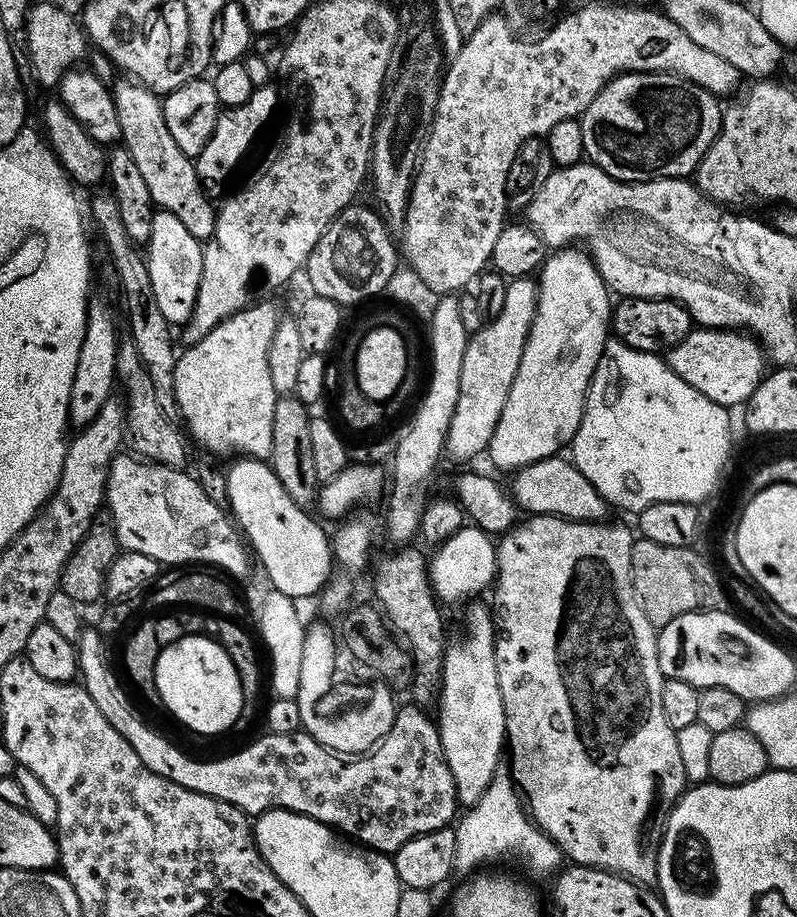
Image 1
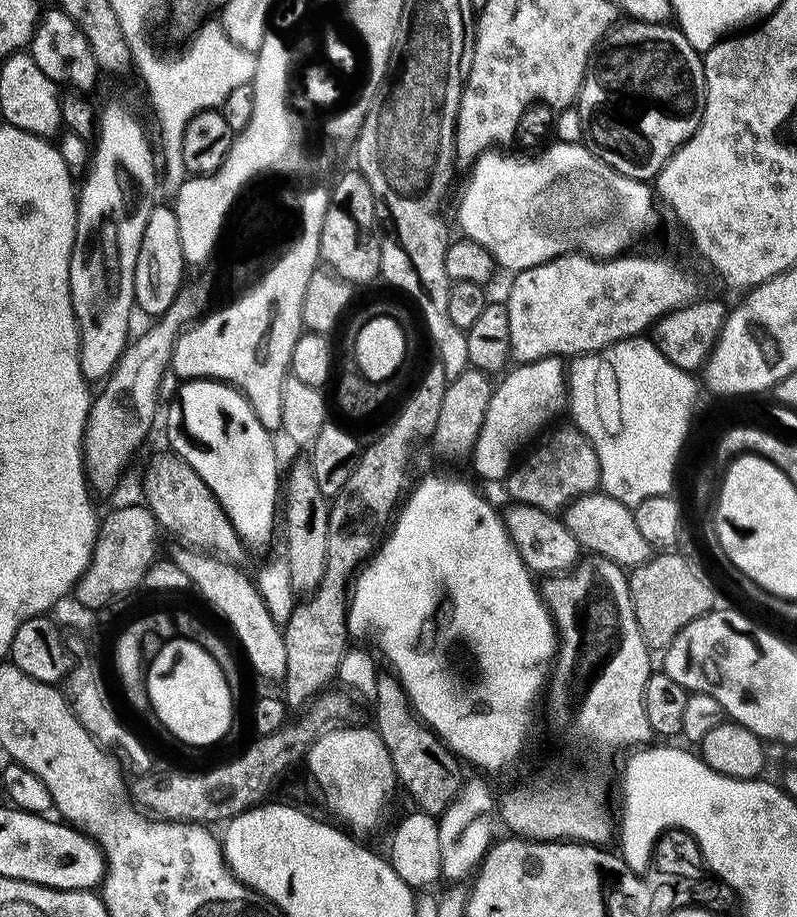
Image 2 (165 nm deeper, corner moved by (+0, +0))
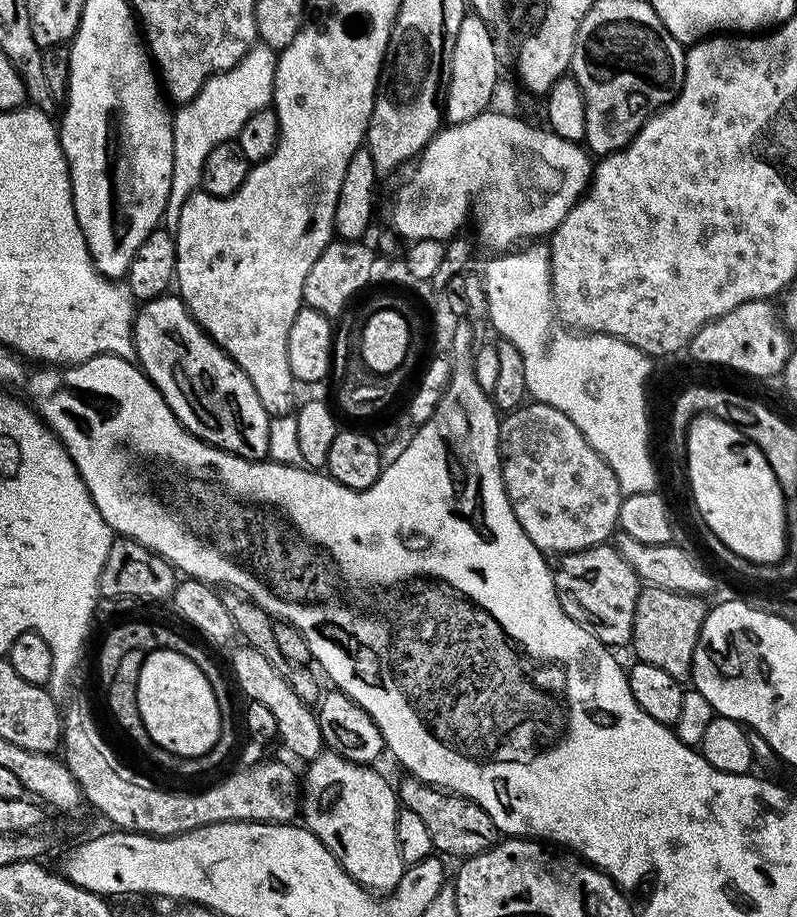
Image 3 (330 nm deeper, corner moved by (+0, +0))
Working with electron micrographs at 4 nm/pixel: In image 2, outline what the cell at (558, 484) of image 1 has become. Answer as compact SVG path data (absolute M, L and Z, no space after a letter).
M602 490L589 492L587 496L579 496L577 500L572 501L563 509L562 519L585 553L604 556L625 570L635 568L654 555L652 544L642 538L638 522L634 522L633 509L618 502L613 496L606 495Z

